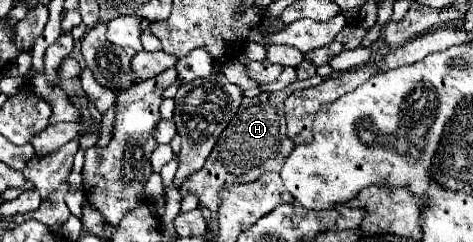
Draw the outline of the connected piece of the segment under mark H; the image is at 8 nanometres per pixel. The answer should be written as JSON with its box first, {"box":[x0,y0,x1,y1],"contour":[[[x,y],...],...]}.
{"box":[181,75,323,213],"contour":[[[319,75],[305,79],[305,81],[295,81],[287,85],[281,91],[275,93],[261,93],[259,97],[243,97],[239,111],[231,119],[231,123],[225,127],[221,133],[219,141],[215,143],[215,149],[207,157],[205,165],[201,171],[193,173],[181,187],[181,193],[195,193],[201,201],[201,207],[209,209],[211,213],[217,211],[219,207],[219,193],[223,191],[225,185],[233,183],[251,183],[257,181],[263,173],[275,171],[279,173],[285,159],[289,153],[295,149],[295,143],[287,139],[285,135],[285,113],[283,113],[283,101],[289,97],[293,91],[303,89],[303,87],[313,87],[319,85],[323,79]]]}

